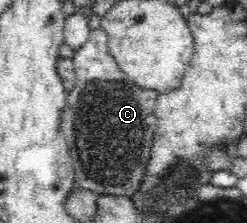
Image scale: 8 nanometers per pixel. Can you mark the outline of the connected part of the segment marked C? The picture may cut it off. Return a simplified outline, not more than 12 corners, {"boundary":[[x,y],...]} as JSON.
{"boundary":[[93,29],[73,57],[61,132],[75,187],[132,197],[159,93]]}

